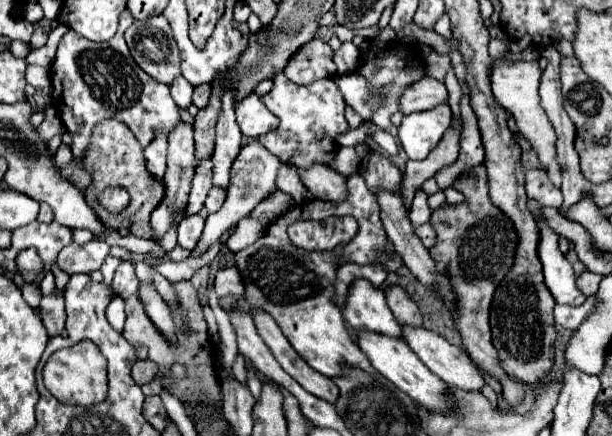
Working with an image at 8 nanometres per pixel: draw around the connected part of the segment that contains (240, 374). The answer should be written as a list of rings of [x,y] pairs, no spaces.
[[[238,354],[235,363],[232,366],[232,371],[236,379],[242,384],[247,385],[247,371],[245,368],[245,357]]]

